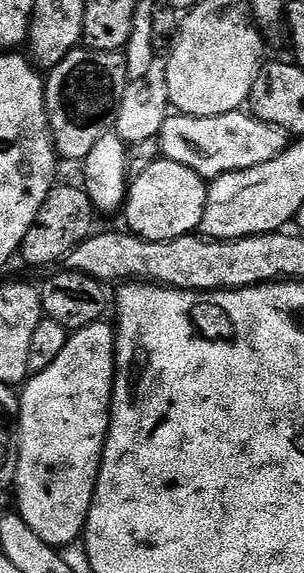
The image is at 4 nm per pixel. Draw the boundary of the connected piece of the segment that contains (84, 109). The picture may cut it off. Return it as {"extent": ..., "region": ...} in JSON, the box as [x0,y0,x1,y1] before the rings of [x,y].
{"extent":[45,50,130,163],"region":[[[72,50],[45,78],[45,107],[49,117],[49,131],[53,137],[53,147],[58,155],[69,162],[84,163],[85,158],[103,140],[103,136],[114,129],[119,116],[123,94],[130,83],[124,53],[115,50]]]}

